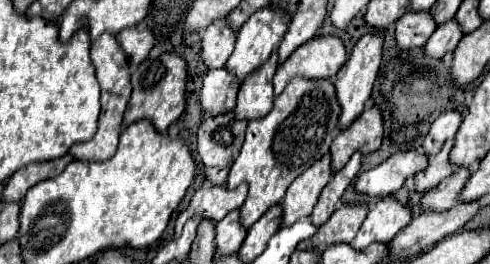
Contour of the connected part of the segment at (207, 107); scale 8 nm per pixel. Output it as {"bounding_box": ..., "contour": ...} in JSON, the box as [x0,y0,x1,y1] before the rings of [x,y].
{"bounding_box":[201,69,237,117],"contour":[[[211,69],[203,77],[201,89],[201,109],[209,117],[219,117],[219,113],[229,113],[235,109],[237,81],[227,69]]]}

